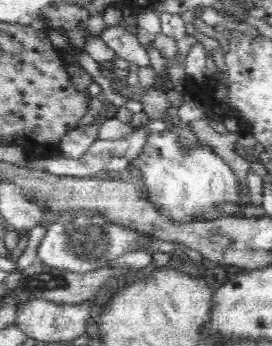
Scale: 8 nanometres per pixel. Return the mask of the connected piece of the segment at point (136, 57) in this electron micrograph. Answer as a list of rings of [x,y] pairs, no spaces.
[[[120,24],[118,27],[108,27],[106,25],[99,37],[116,53],[116,59],[136,64],[140,68],[150,66],[148,53],[138,42],[136,36],[123,29],[123,24]]]

